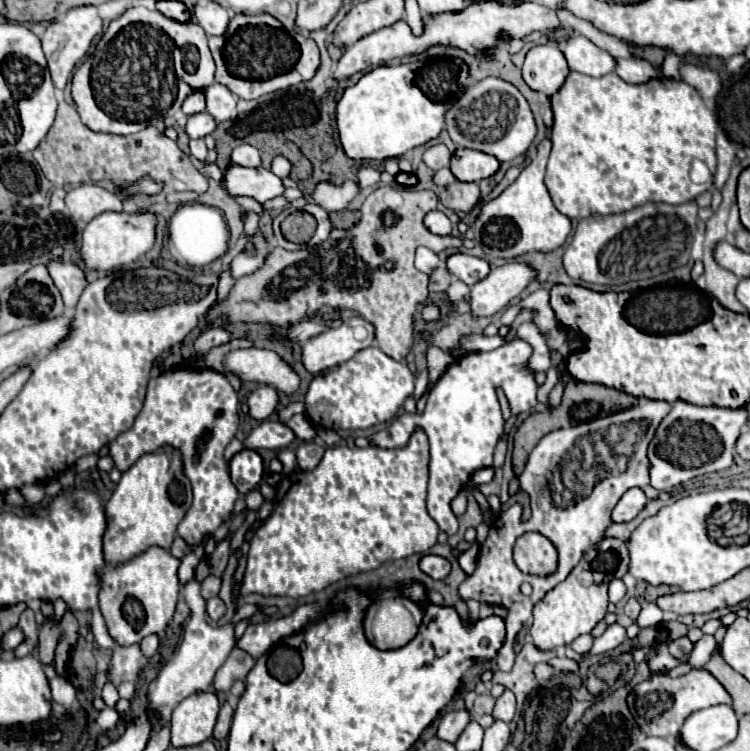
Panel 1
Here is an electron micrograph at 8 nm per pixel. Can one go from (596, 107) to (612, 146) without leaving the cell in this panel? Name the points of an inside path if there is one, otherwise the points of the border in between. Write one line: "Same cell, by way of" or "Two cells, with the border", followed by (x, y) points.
Same cell, by way of (602, 147)

